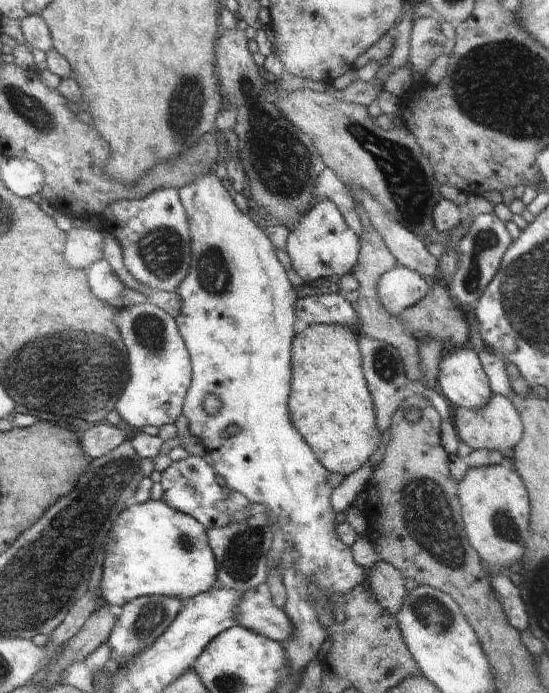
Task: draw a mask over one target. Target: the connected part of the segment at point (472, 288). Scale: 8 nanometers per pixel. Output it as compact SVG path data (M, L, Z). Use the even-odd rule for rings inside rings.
M478 214L472 217L472 224L466 235L458 242L456 254L458 254L458 266L450 280L449 292L456 303L463 310L473 308L478 298L484 292L486 284L492 280L492 276L500 269L502 256L513 240L506 230L505 223L496 218L494 214Z

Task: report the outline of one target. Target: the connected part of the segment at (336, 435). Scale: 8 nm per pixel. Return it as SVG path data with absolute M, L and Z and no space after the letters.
M309 325L308 328L302 330L300 334L296 334L294 341L291 345L291 366L292 366L292 384L291 384L291 394L288 402L288 411L290 412L290 420L296 430L300 432L300 435L304 438L304 441L310 448L312 452L328 473L340 473L344 477L348 477L350 474L359 470L359 468L369 462L370 459L377 460L379 453L382 450L384 443L378 430L376 430L376 406L372 401L372 396L370 395L370 390L366 384L366 380L362 372L362 358L360 358L360 348L358 348L359 335L355 332L356 330L348 330L348 328L342 328L342 326L332 326L332 325Z

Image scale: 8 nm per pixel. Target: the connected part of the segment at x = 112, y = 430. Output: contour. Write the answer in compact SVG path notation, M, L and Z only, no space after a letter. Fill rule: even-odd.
M106 422L92 426L80 436L80 448L92 459L102 457L118 448L128 438L129 429L123 425L110 425Z

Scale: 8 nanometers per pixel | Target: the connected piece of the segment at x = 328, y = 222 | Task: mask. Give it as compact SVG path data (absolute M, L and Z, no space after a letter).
M322 199L308 212L308 216L302 216L302 220L288 234L285 246L290 263L304 285L319 278L352 272L358 262L359 251L360 234L348 228L337 206L328 199Z

